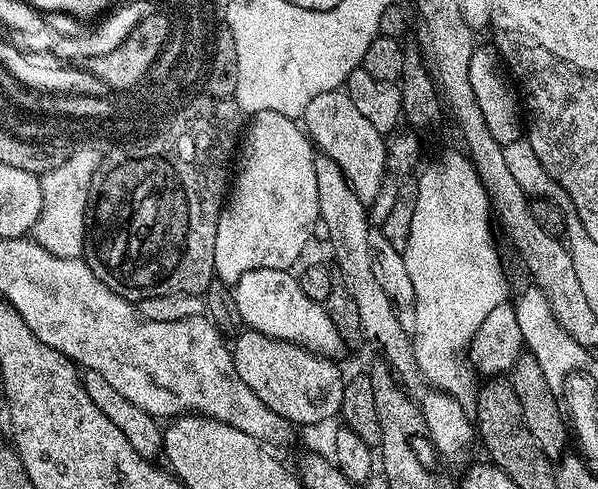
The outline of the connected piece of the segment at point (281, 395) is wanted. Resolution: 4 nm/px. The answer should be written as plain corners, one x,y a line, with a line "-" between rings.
246,330
238,338
232,344
236,374
244,378
264,406
276,410
276,414
295,426
318,424
341,413
346,380
333,359
318,356
287,340
265,336
263,332

